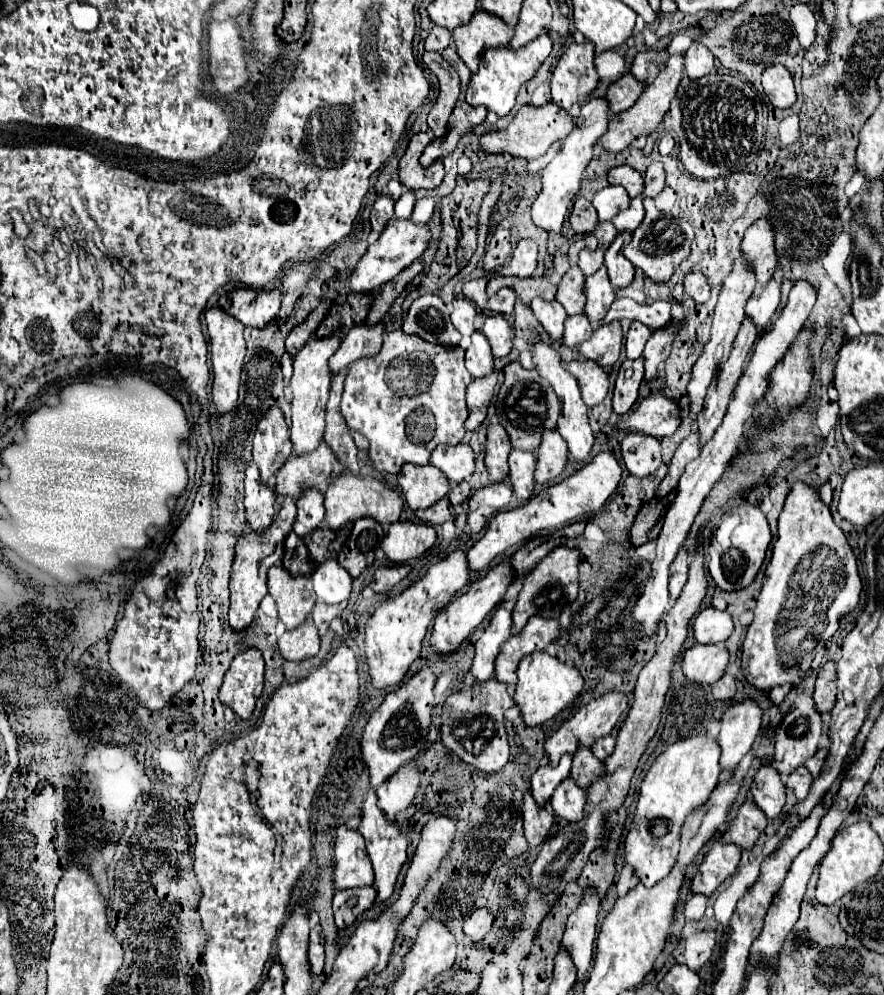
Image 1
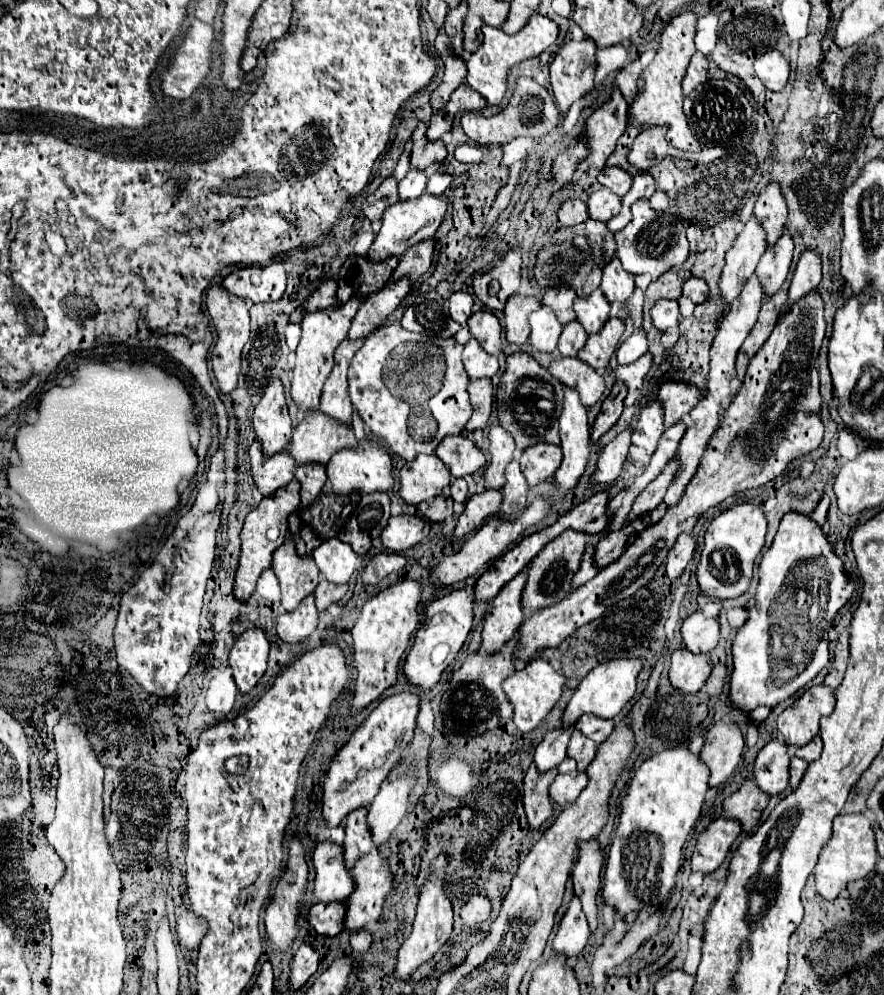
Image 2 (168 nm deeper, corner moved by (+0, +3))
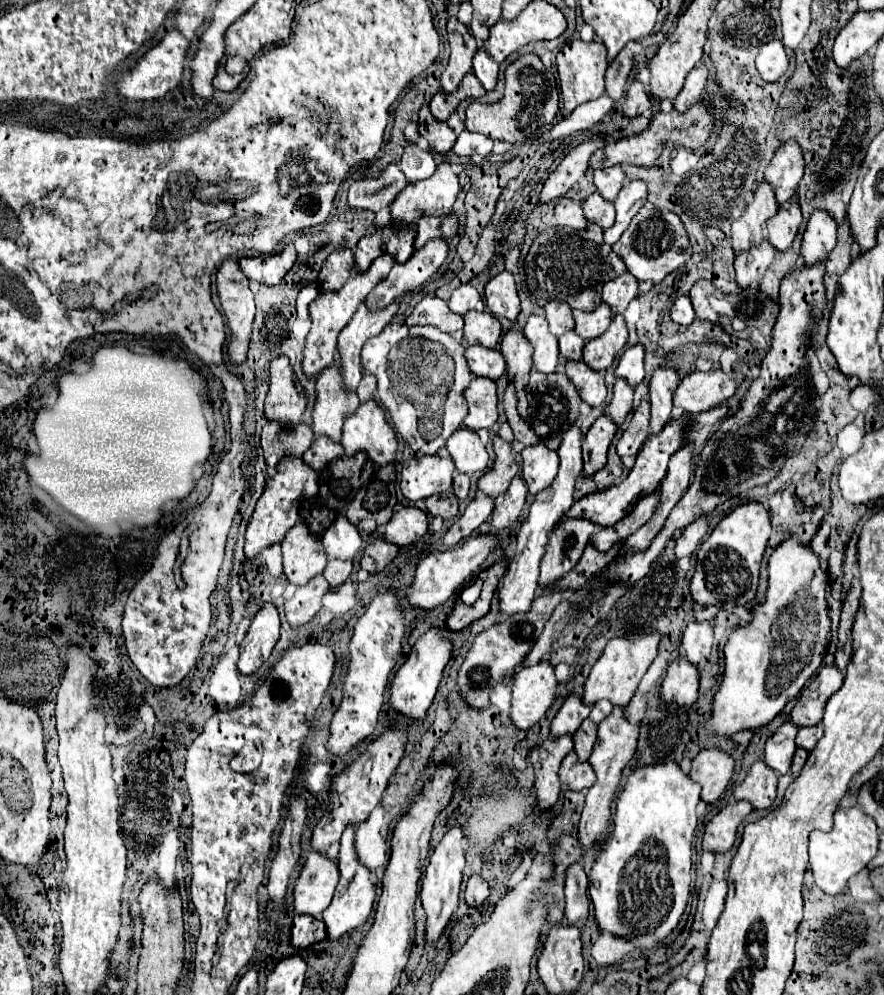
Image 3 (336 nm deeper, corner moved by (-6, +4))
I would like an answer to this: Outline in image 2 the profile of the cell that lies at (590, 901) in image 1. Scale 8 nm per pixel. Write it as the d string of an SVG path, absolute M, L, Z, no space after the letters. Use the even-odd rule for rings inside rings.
M597 839L581 841L575 867L571 871L575 893L581 897L583 911L587 915L591 931L597 929L597 893L601 885L601 867L603 867L603 849Z

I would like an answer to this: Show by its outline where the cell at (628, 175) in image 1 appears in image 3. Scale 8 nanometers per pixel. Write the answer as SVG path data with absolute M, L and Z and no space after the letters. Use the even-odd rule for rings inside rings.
M611 166L611 168L605 168L605 170L595 170L593 172L593 182L599 190L599 194L607 200L615 200L619 196L619 190L623 188L623 182L625 182L625 172L621 166Z

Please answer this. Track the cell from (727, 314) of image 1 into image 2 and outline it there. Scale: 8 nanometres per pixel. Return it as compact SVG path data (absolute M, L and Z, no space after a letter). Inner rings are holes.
M753 215L743 231L737 235L733 247L727 251L727 263L719 281L721 293L727 301L727 307L723 313L729 311L729 305L737 295L741 293L741 287L749 279L749 275L755 271L759 257L765 253L767 243L765 243L765 231L759 223L759 219Z

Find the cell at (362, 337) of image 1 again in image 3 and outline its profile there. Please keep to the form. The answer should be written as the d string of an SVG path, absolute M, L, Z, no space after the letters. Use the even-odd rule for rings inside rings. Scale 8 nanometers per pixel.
M435 240L427 242L423 250L413 252L413 256L405 264L395 264L387 278L375 286L375 290L367 296L365 304L369 312L377 312L393 304L395 300L415 292L423 282L427 282L445 262L449 252L447 242Z

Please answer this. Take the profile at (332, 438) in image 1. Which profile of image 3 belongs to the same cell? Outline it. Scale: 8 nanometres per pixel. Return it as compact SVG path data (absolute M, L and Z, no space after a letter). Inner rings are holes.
M395 302L395 306L387 306L387 310L379 310L379 312L375 312L375 314L367 314L367 308L365 308L365 304L363 304L363 306L355 312L355 318L351 318L351 322L341 330L341 334L339 334L339 348L337 348L337 352L339 352L339 374L341 374L341 378L343 378L343 388L345 388L347 392L355 392L357 386L359 386L359 382L361 382L359 354L361 354L363 344L365 344L371 336L377 336L377 334L391 322L391 318L393 318L393 314L397 312L397 308L399 308L399 302Z

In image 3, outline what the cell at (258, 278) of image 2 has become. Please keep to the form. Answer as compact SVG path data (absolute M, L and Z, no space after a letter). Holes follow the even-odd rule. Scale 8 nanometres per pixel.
M289 244L275 256L241 258L239 266L249 280L255 280L265 286L275 286L275 284L283 282L285 274L293 268L295 260L297 260L295 248L293 248L293 244Z

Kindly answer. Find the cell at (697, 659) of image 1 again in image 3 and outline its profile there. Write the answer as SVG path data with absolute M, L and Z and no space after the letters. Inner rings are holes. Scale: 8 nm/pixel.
M677 656L669 668L667 676L661 684L661 698L665 702L677 702L677 704L695 704L699 692L699 668L693 666L687 656Z

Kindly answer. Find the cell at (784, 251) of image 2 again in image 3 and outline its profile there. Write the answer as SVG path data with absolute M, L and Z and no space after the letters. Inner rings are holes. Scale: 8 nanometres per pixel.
M797 198L785 202L779 206L779 212L771 222L767 222L767 240L777 252L787 252L797 236L797 230L801 226L801 210L797 204Z

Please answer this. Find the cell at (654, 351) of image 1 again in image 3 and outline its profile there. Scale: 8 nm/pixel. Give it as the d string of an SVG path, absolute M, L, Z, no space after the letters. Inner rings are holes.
M617 378L615 380L615 388L613 388L613 400L611 404L605 408L605 412L615 420L615 424L623 424L627 414L633 408L633 394L635 394L635 386L627 386L627 380Z

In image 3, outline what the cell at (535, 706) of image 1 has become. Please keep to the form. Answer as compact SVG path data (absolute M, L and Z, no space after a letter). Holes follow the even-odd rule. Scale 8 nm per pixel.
M541 660L535 666L523 666L513 680L511 720L517 728L529 730L557 700L557 678L553 666Z

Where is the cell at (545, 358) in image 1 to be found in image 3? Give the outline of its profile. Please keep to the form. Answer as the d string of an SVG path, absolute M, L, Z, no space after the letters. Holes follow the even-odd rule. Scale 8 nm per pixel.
M573 424L565 434L563 434L563 442L557 450L559 454L559 474L553 480L553 484L549 488L545 488L543 492L539 492L529 508L529 516L523 522L519 534L517 534L517 550L515 556L509 562L507 574L503 578L503 586L499 588L499 612L501 616L513 616L519 612L527 612L531 610L531 602L535 600L535 590L539 588L537 578L539 578L539 564L541 558L545 554L545 546L549 540L551 530L557 526L557 522L567 514L567 510L573 506L573 492L575 492L575 480L577 476L583 474L583 456L581 456L581 444L583 444L585 434L581 432L581 428L577 424Z

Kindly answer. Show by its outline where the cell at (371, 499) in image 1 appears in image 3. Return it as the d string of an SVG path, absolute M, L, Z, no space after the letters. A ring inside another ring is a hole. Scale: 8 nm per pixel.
M371 400L361 404L361 408L347 418L341 446L345 456L353 456L357 452L367 454L367 458L373 462L373 468L379 470L387 464L395 464L397 434L385 420L383 410Z

